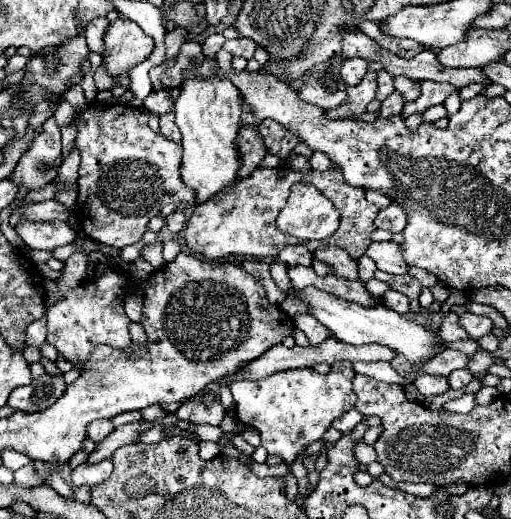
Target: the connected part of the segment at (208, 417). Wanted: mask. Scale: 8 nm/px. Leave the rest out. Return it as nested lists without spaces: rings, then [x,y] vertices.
[[[199,393],[193,401],[181,403],[173,415],[181,421],[189,421],[193,425],[219,425],[223,419],[223,405],[213,399],[209,405],[205,403],[205,393]]]

